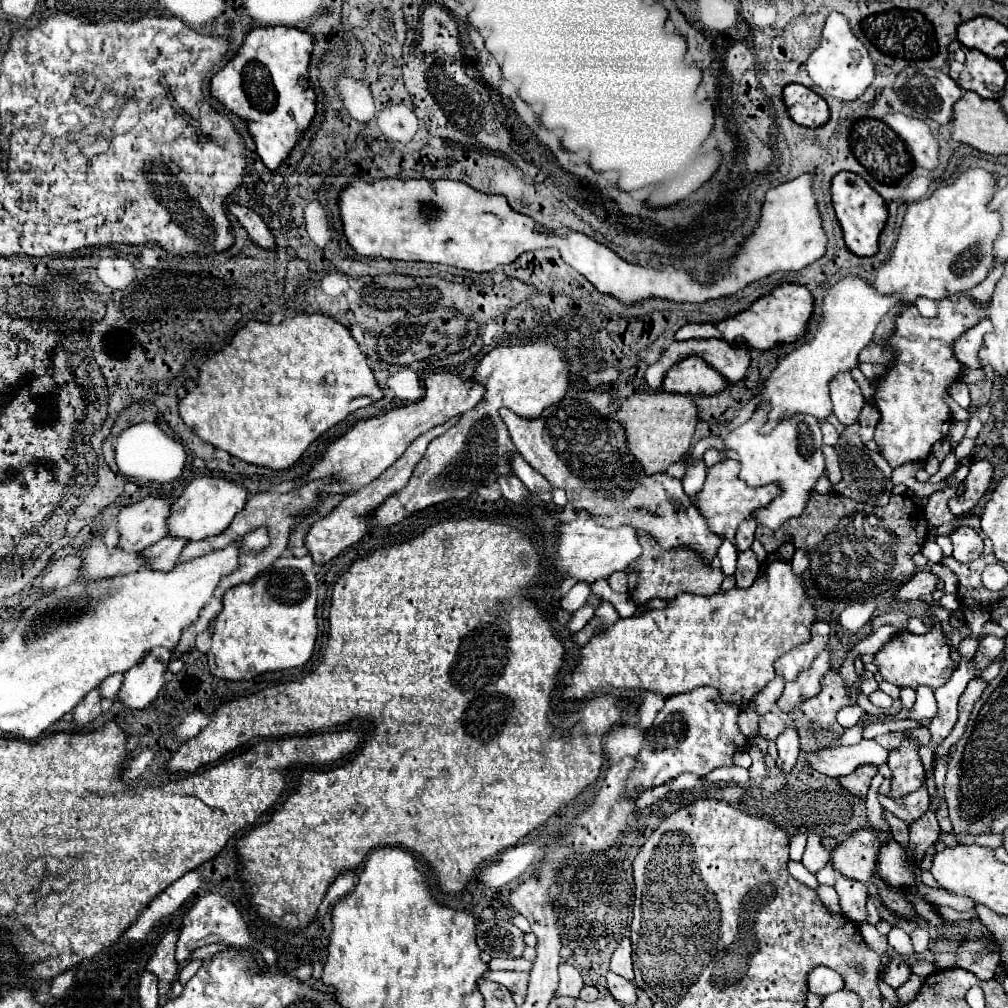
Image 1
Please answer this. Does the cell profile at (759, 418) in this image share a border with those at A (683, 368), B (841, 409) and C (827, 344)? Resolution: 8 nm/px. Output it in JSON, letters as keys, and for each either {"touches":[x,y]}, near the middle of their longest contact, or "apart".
{"A":"apart","B":"apart","C":{"touches":[793,415]}}

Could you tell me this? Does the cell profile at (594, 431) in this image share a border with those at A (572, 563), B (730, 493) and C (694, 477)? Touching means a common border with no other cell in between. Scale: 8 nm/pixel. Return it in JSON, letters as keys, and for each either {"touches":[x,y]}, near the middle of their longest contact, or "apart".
{"A":{"touches":[606,524]},"B":{"touches":[705,519]},"C":{"touches":[686,493]}}

